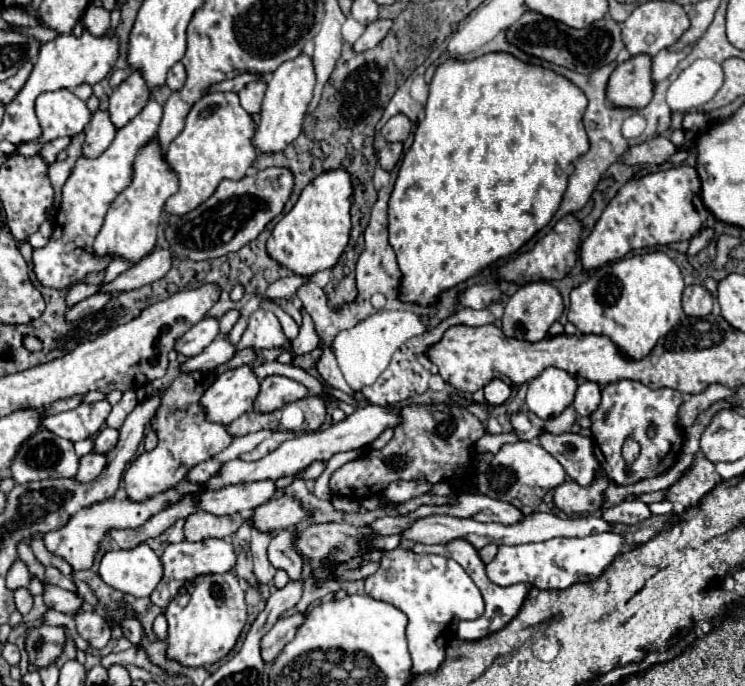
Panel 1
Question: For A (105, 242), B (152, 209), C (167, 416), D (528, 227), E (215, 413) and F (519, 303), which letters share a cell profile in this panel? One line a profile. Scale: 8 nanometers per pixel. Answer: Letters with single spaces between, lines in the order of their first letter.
A B
C
D
E
F

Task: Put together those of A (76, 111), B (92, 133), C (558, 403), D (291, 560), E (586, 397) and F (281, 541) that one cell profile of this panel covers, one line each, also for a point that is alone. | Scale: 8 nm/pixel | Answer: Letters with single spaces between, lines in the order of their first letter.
A
B
C
D F
E

